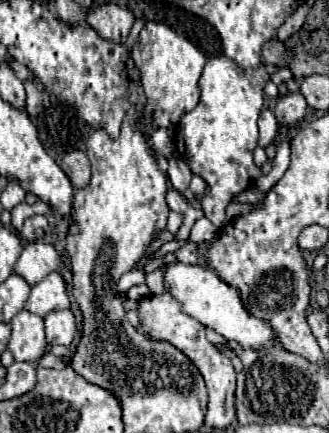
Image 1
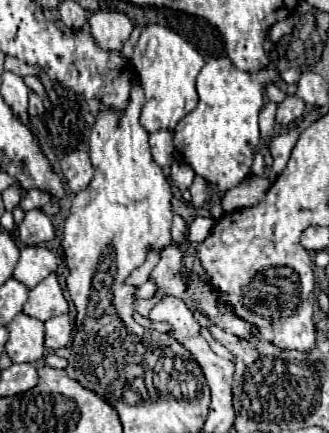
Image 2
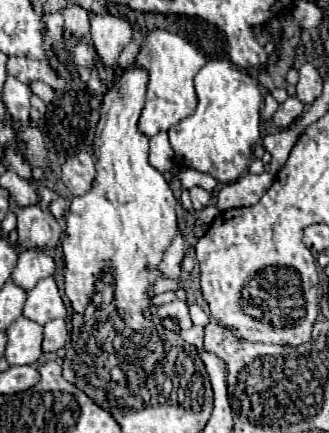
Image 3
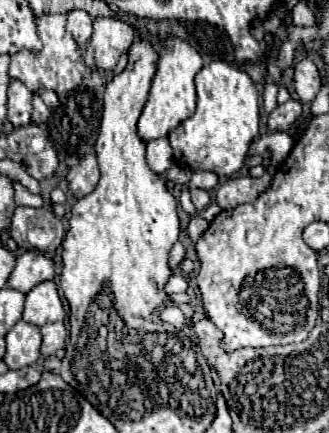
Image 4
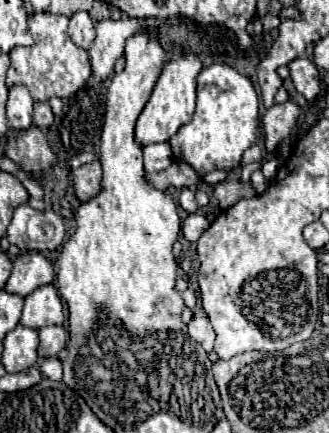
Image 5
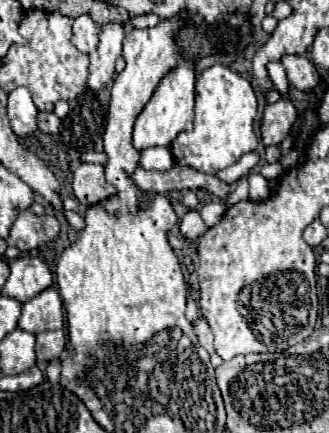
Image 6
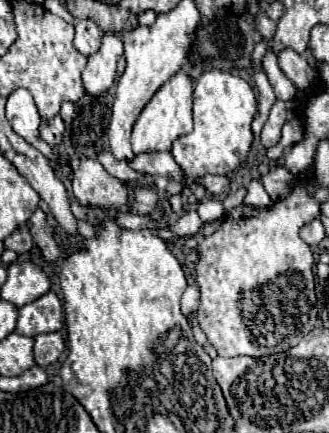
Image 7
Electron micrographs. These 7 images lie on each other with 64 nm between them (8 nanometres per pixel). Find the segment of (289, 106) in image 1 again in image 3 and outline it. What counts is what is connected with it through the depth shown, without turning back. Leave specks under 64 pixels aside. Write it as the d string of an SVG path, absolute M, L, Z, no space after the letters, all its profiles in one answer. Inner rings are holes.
M288 98L288 100L282 102L280 108L274 112L274 116L272 116L274 126L278 126L278 128L288 128L288 126L302 114L302 108L304 108L304 104L302 104L300 100Z

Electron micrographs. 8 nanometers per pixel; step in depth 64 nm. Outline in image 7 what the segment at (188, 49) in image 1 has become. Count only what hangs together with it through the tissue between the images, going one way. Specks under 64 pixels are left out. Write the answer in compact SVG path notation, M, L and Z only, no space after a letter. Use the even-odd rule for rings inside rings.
M180 70L152 96L152 100L140 112L140 116L134 124L134 130L132 130L134 154L170 150L178 136L192 132L192 90L194 90L194 86L192 86L190 76L184 70Z

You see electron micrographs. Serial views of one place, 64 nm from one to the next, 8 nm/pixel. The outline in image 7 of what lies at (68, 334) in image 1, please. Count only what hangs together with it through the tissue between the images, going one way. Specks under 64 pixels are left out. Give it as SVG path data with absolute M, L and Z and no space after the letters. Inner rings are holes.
M60 332L38 334L34 338L34 360L42 368L54 364L60 358L62 350L64 350L64 338Z

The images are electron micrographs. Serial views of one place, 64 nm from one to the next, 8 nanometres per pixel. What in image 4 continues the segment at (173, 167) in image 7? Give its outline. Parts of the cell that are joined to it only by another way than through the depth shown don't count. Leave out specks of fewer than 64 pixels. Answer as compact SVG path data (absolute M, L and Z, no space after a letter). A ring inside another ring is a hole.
M168 138L152 140L146 144L146 164L156 174L160 174L172 166L172 148L170 148Z

